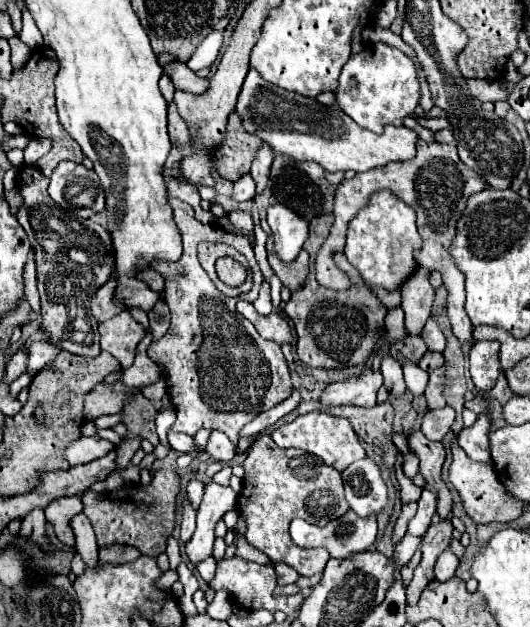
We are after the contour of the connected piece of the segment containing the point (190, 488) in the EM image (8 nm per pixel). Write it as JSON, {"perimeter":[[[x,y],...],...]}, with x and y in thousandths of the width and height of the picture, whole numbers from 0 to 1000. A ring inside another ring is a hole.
{"perimeter":[[[362,762],[362,766],[355,769],[355,775],[351,775],[351,785],[355,785],[355,794],[358,794],[362,807],[374,810],[374,804],[377,804],[377,797],[381,797],[381,785],[385,785],[385,769]]]}

